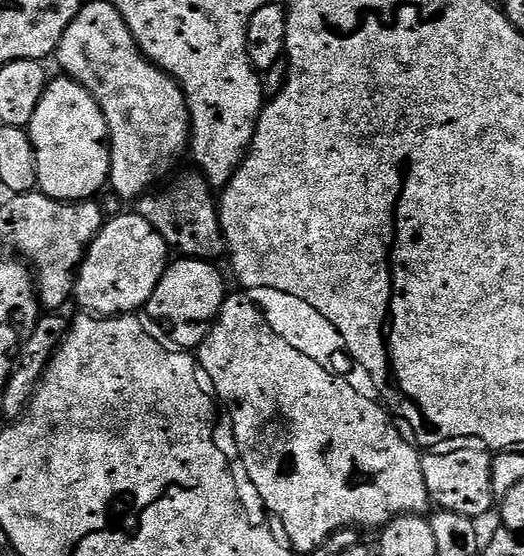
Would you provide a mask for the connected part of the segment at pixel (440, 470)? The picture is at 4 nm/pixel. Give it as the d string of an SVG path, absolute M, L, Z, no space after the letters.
M452 447L449 453L444 451L432 451L429 455L421 456L420 466L424 472L426 485L433 502L437 501L440 509L450 509L460 515L466 515L473 519L481 519L488 512L493 512L498 501L498 494L494 491L492 482L492 458L493 454L487 448L460 449L464 447Z

